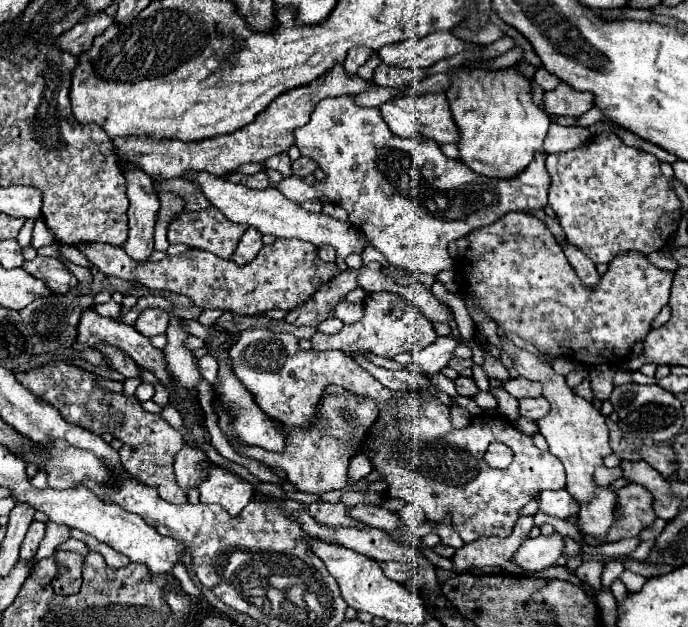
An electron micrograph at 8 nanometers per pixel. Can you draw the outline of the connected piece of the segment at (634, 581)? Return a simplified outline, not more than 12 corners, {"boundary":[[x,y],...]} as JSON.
{"boundary":[[624,570],[620,580],[628,592],[638,592],[646,578]]}

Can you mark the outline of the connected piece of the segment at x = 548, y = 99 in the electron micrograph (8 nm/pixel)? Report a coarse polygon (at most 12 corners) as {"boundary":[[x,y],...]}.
{"boundary":[[566,82],[544,94],[548,114],[578,118],[594,106],[594,94]]}

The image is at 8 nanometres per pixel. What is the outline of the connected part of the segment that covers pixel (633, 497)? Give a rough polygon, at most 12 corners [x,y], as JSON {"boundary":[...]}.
{"boundary":[[642,484],[620,488],[622,518],[608,542],[634,538],[656,520]]}

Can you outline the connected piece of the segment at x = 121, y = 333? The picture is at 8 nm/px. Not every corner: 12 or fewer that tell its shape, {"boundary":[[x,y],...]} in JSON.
{"boundary":[[82,312],[76,342],[110,344],[154,372],[168,390],[162,350],[134,326]]}

